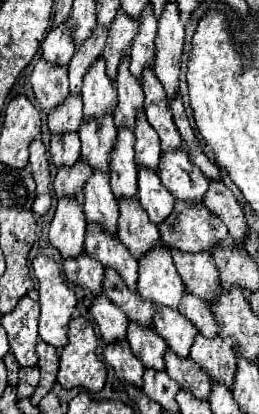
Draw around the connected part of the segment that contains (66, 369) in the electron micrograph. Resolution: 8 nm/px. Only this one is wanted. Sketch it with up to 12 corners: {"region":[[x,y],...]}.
{"region":[[74,316],[60,352],[62,388],[98,392],[106,366],[88,318]]}

